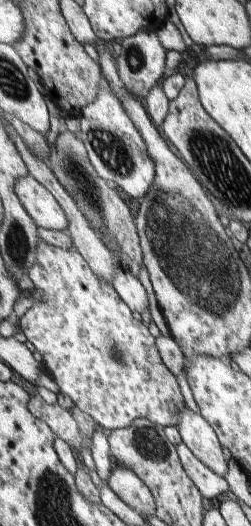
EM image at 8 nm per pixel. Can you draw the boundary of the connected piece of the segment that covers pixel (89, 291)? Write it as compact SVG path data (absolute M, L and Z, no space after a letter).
M41 239L41 244L37 245L36 265L33 265L33 268L29 269L28 278L28 286L39 289L39 291L43 293L43 301L35 304L31 309L28 309L23 317L20 318L21 331L25 334L27 340L31 342L41 354L41 362L45 363L47 373L49 373L49 376L57 383L60 393L68 395L73 403L75 403L75 406L84 413L87 413L101 428L109 430L125 428L132 425L134 420L141 418L149 419L149 421L160 427L177 426L177 423L180 421L179 415L181 414L181 409L185 409L186 403L177 379L173 376L173 373L165 367L161 360L155 343L155 337L151 335L149 329L142 321L133 317L131 307L129 307L128 303L116 293L111 283L105 281L103 277L97 277L95 271L92 270L92 267L88 265L88 262L85 261L83 255L79 253L79 251L60 249L55 245L49 245L47 241Z

